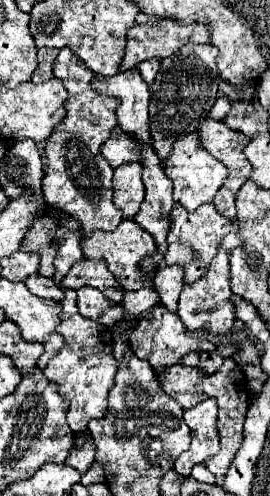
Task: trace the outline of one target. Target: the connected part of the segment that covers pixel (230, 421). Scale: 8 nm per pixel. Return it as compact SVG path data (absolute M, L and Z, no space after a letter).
M227 358L223 362L223 366L219 368L219 372L215 372L211 376L205 376L201 370L191 368L191 366L173 366L173 368L165 370L161 374L159 384L167 394L171 394L181 404L183 410L193 408L199 400L205 400L207 396L217 400L217 408L219 408L219 412L217 412L217 432L219 432L219 438L221 438L221 450L219 450L219 454L207 458L203 464L207 466L207 470L211 474L215 474L217 478L223 478L227 468L231 466L231 460L235 458L235 452L241 446L243 422L245 422L247 408L249 408L249 394L247 394L247 388L245 388L245 378L243 378L241 368L231 358Z

